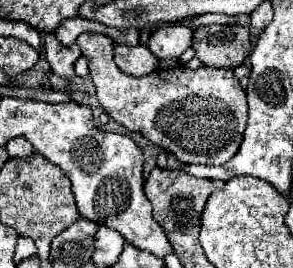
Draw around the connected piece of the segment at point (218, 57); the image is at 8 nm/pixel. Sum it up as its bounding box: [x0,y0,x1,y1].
[193,24,251,68]

